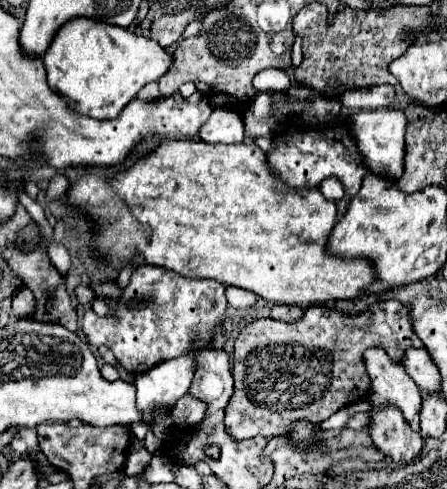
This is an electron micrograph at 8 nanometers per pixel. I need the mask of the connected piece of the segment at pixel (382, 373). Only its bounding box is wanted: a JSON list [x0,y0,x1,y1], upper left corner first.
[366,349,422,423]

